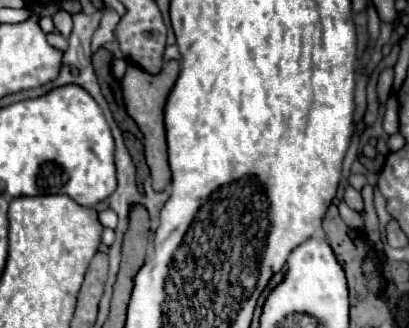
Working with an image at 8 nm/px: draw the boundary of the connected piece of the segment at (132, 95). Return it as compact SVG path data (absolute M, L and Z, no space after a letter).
M169 60L163 70L155 76L143 72L141 68L129 66L127 74L123 78L123 98L125 98L125 106L127 106L127 114L137 122L139 130L145 136L145 158L147 158L147 166L151 170L151 178L153 178L153 190L161 192L165 190L165 186L171 182L171 168L169 168L169 160L167 160L167 142L165 142L165 122L163 122L163 110L165 110L165 102L167 96L171 92L171 88L175 86L175 80L179 76L179 62L177 60Z

